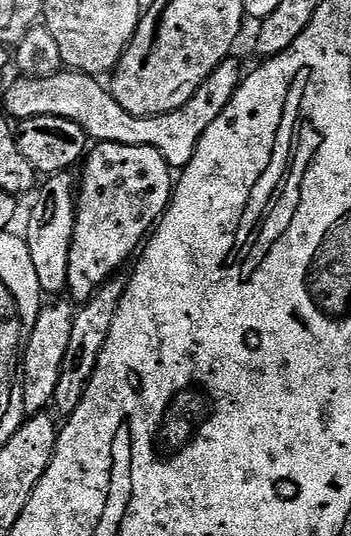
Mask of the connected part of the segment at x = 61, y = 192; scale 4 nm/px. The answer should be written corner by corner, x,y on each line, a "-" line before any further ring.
68,174
54,175
48,180
45,188
42,186
41,200
33,207
33,216
29,219
29,235
27,242
31,253
31,262
35,264
35,273
39,273
39,285
42,292
49,297
57,297
60,291
64,292
69,285
69,258
71,247
75,237
75,225
77,224
77,195
75,194
75,183
69,180

